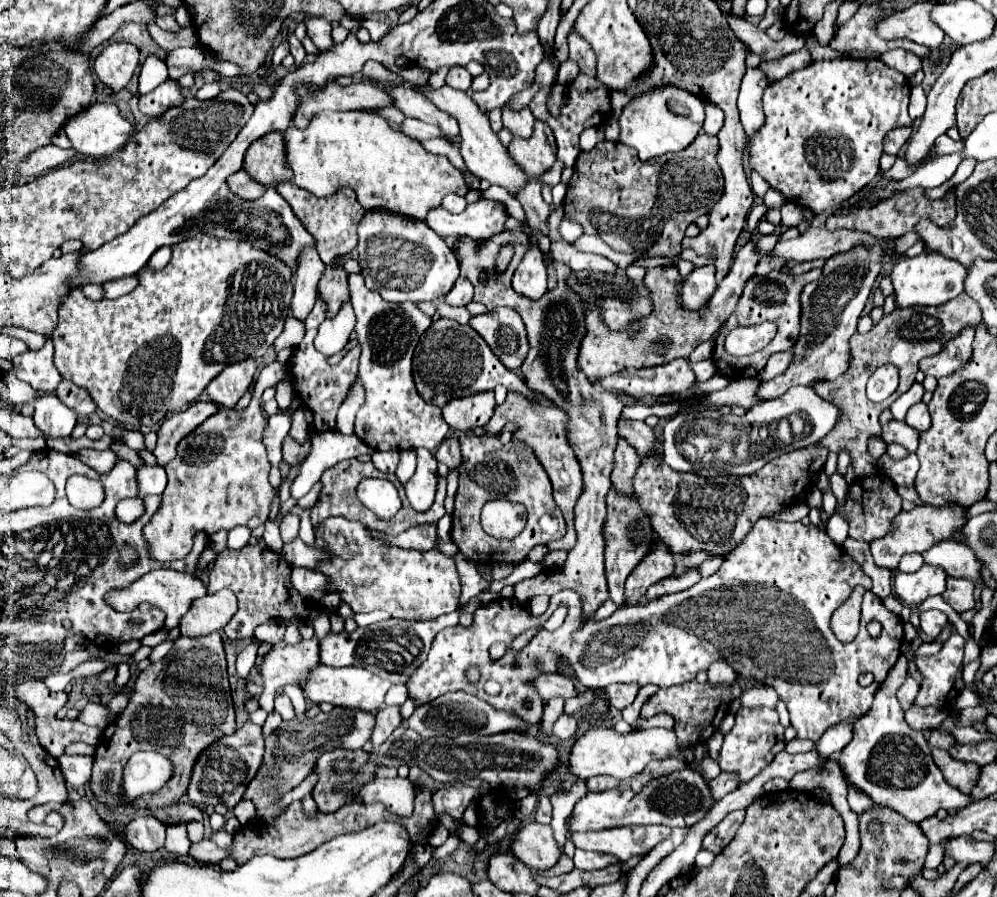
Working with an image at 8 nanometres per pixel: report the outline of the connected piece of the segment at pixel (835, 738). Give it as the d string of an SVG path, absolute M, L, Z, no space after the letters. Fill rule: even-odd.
M842 721L824 733L824 737L816 743L816 749L822 757L832 757L840 753L840 749L844 749L850 741L852 741L852 721L848 723Z

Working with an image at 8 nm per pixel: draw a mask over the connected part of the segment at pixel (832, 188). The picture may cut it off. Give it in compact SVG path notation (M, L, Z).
M844 57L844 59L834 59L834 61L816 61L810 63L808 67L794 71L790 75L786 75L780 81L774 81L768 85L768 89L764 91L764 113L766 113L766 123L764 127L748 141L750 143L750 167L756 169L770 185L772 189L778 189L788 201L806 207L810 211L814 211L816 215L828 213L838 209L838 205L846 199L850 199L854 193L858 193L862 187L866 187L868 183L872 183L872 179L878 175L880 167L880 155L882 155L882 139L884 135L894 129L894 127L902 127L902 125L912 125L912 119L908 115L908 101L910 101L910 83L902 73L896 73L894 69L890 69L888 65L884 65L880 59L852 59L852 57Z

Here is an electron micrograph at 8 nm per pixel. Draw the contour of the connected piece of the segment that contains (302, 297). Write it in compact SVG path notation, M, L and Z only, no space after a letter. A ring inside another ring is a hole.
M310 247L300 255L298 273L294 277L294 299L292 299L292 315L300 321L304 321L314 307L316 295L318 295L318 281L324 273L326 265L318 257L316 251L310 251Z

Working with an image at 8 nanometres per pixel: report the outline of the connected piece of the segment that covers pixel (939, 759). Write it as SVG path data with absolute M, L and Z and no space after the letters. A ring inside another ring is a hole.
M932 749L932 757L944 773L944 777L962 793L970 793L970 789L978 783L981 768L977 764L956 761L948 751L942 749Z

